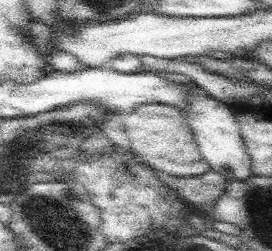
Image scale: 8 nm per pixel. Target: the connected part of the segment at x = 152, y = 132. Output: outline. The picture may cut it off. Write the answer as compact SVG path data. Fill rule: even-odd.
M142 105L142 107L136 107L130 115L126 115L124 127L132 147L130 151L152 169L164 171L168 175L182 177L182 179L198 177L210 171L210 165L208 161L202 159L192 127L186 121L182 109L176 109L170 105Z

